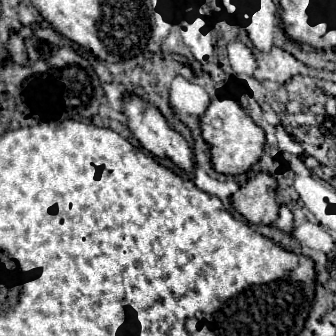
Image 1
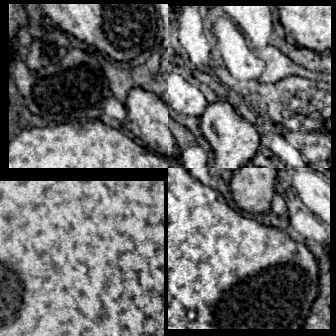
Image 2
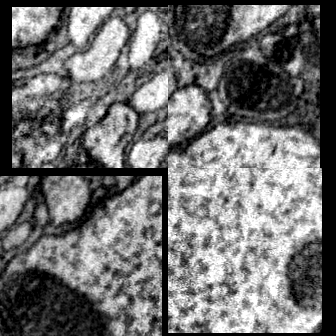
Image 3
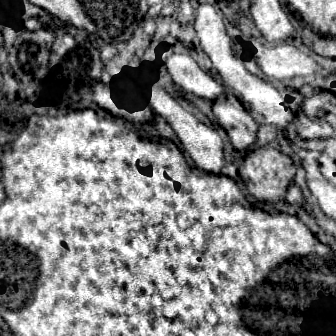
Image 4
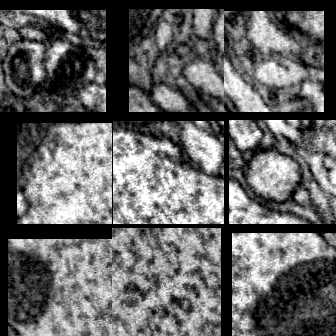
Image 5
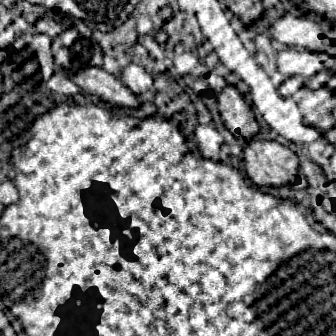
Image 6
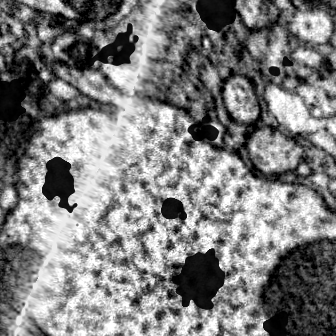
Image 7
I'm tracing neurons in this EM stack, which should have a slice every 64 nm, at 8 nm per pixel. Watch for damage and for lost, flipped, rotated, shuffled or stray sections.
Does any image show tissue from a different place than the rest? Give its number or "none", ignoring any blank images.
none

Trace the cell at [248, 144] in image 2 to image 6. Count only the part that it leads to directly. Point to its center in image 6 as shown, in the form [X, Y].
[237, 116]

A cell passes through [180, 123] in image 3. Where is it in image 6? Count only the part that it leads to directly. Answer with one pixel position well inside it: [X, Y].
[94, 81]

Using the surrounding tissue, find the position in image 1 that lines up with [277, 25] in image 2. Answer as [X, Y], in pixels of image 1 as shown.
[282, 20]

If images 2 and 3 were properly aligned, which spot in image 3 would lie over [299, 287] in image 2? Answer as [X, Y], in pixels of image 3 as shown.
[24, 301]

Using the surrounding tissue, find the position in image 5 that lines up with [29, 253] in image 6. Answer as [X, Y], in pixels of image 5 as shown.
[36, 267]

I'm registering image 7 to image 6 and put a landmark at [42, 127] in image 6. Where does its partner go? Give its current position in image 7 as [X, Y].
[39, 134]

